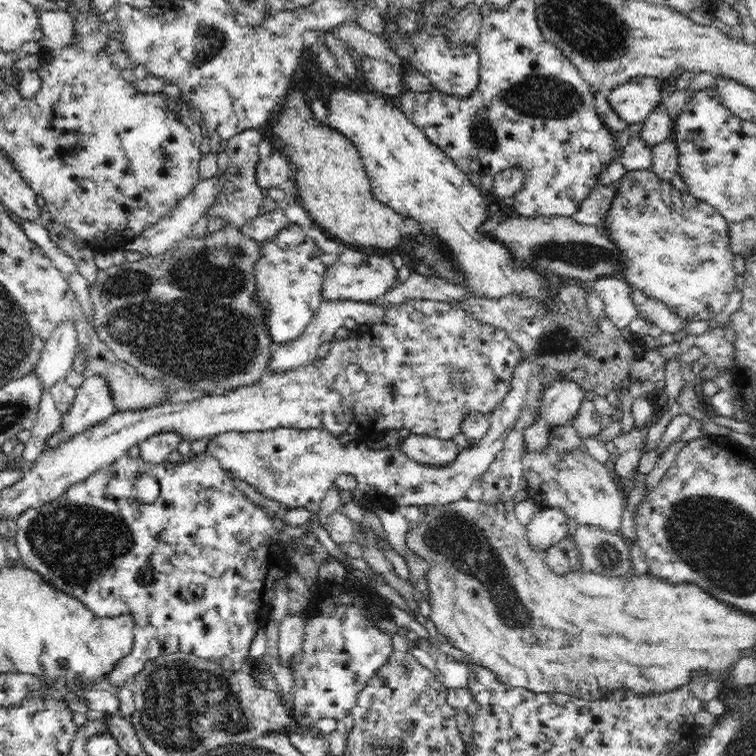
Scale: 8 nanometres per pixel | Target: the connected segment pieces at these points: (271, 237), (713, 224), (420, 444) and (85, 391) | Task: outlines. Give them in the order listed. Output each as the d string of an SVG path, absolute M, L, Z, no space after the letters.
M277 208L274 211L265 212L258 220L252 220L252 224L240 229L250 234L261 244L266 244L274 241L283 230L290 228L292 225L294 225L294 221L290 220L286 211Z
M628 172L617 184L621 186L620 196L616 198L604 225L610 227L613 238L627 252L628 264L621 277L631 286L636 285L644 292L662 299L686 320L714 320L714 316L722 314L730 296L738 288L738 272L734 268L737 254L731 248L728 219L715 206L698 199L689 190L677 190L670 181L658 177L654 172Z
M411 434L404 439L403 453L422 465L446 468L458 462L460 448L452 440L438 438L422 438Z
M92 373L89 377L84 377L83 386L76 390L76 402L72 410L64 414L66 432L52 438L49 447L116 414L118 405L112 388L111 381L102 373Z

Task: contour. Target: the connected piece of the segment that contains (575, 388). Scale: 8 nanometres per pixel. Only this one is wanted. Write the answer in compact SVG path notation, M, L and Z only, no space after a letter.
M557 383L546 392L541 421L551 430L573 426L586 400L586 390L578 383Z

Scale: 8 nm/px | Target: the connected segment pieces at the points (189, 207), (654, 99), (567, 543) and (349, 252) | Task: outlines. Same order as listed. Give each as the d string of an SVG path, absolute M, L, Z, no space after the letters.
M217 178L200 181L187 197L180 199L180 202L160 219L160 222L140 234L125 249L148 256L172 248L172 244L184 234L189 234L191 226L204 216L210 205L214 204L219 191L217 183Z
M637 76L608 91L609 102L626 124L648 121L663 106L671 85L658 77Z
M566 538L559 545L552 546L548 554L543 555L549 569L562 578L568 577L568 574L582 569L580 549L576 546L574 540Z
M347 246L337 261L327 267L324 280L324 298L348 298L373 301L382 298L388 290L400 283L400 270L391 255L370 254L356 247Z

